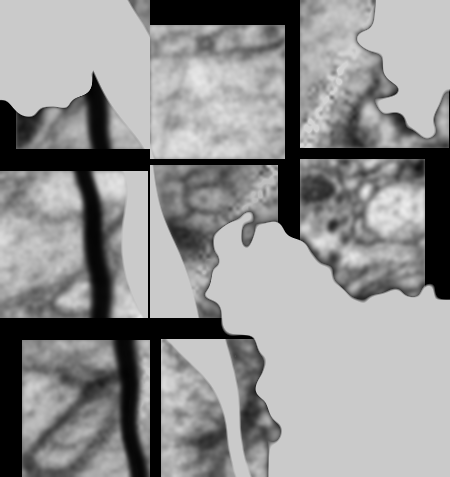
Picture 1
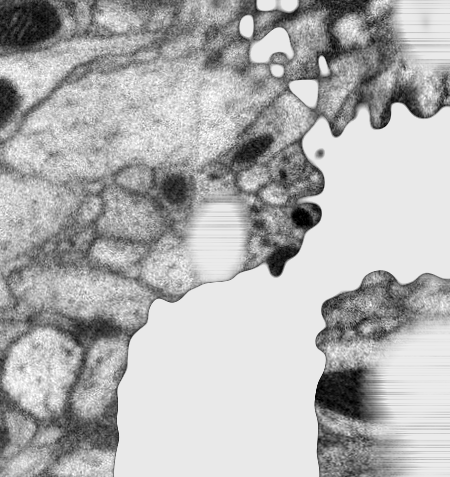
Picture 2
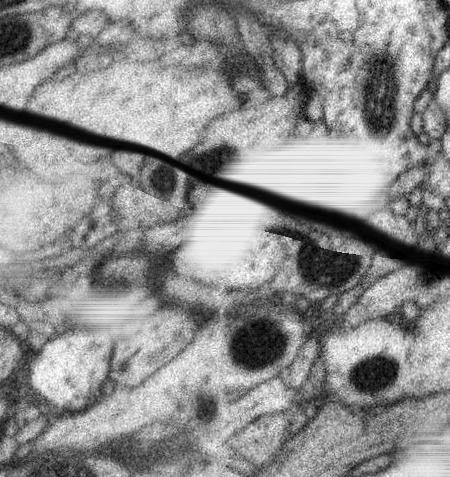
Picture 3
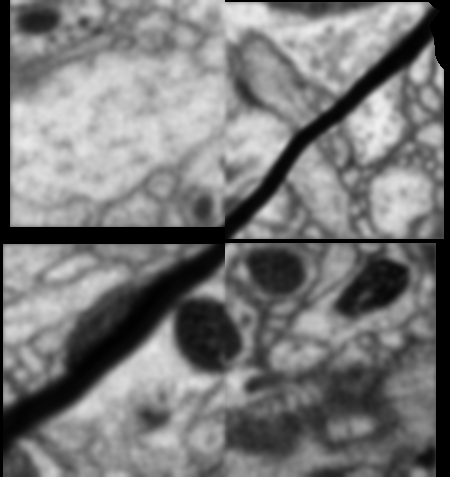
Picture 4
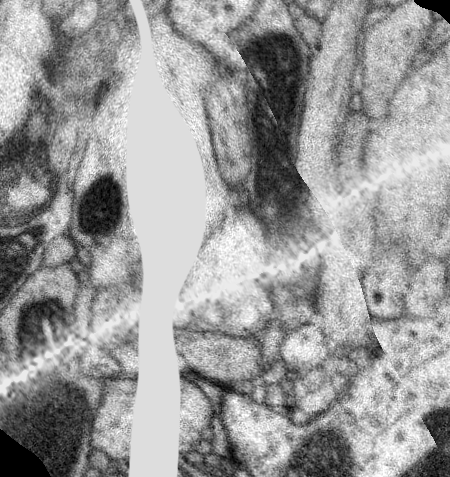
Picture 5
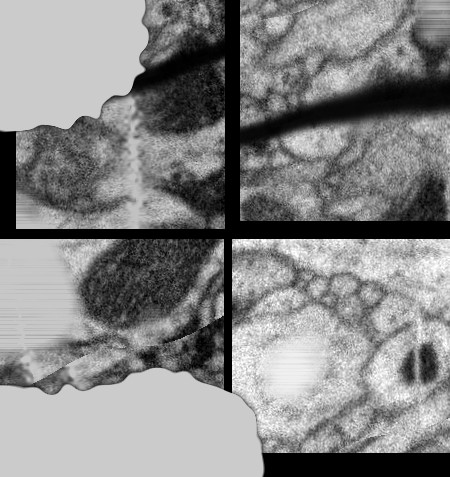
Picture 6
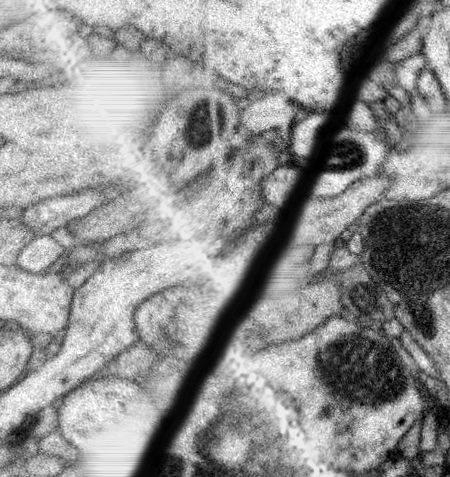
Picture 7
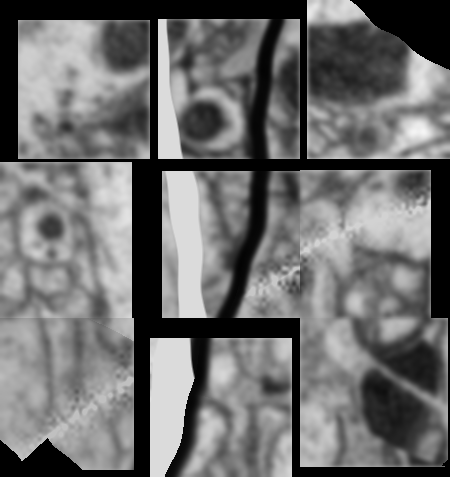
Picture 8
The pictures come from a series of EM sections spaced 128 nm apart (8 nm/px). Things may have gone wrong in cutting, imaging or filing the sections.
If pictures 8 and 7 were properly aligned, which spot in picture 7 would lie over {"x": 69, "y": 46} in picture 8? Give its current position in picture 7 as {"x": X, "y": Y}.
{"x": 340, "y": 14}

